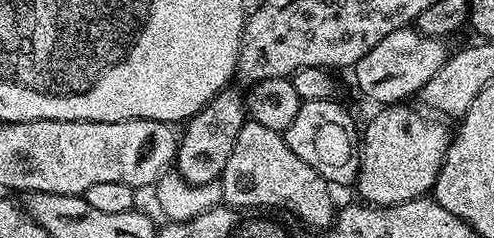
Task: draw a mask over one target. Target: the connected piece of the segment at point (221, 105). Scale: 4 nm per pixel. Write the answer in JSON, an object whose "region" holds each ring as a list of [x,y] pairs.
{"region":[[[228,93],[220,94],[213,99],[198,115],[187,124],[187,132],[181,135],[177,143],[178,174],[193,187],[211,187],[214,179],[222,176],[231,154],[235,148],[237,137],[245,122],[245,107]]]}

